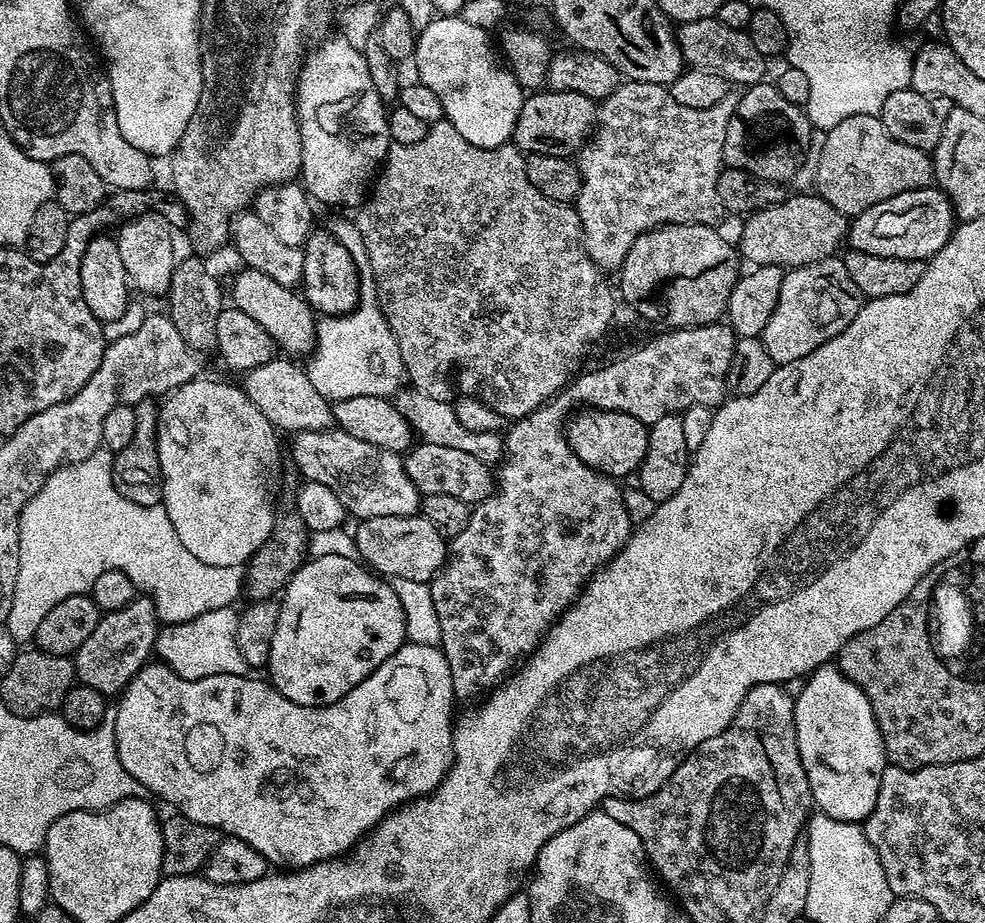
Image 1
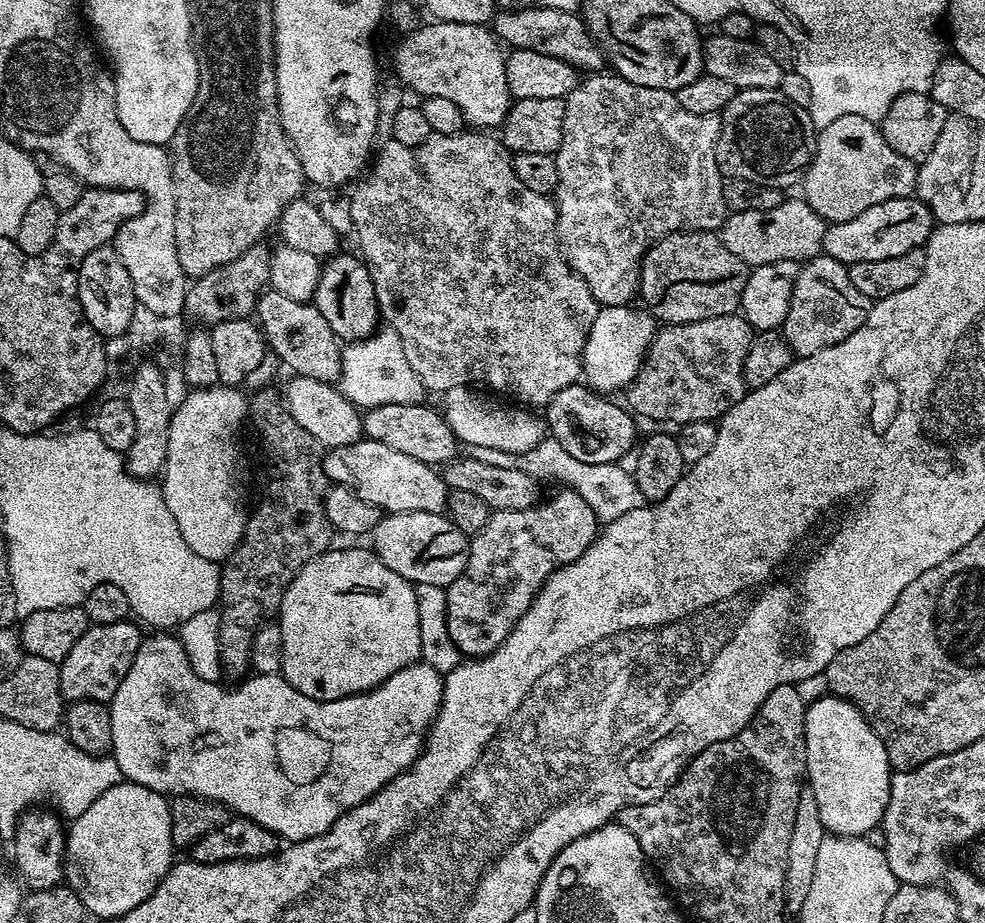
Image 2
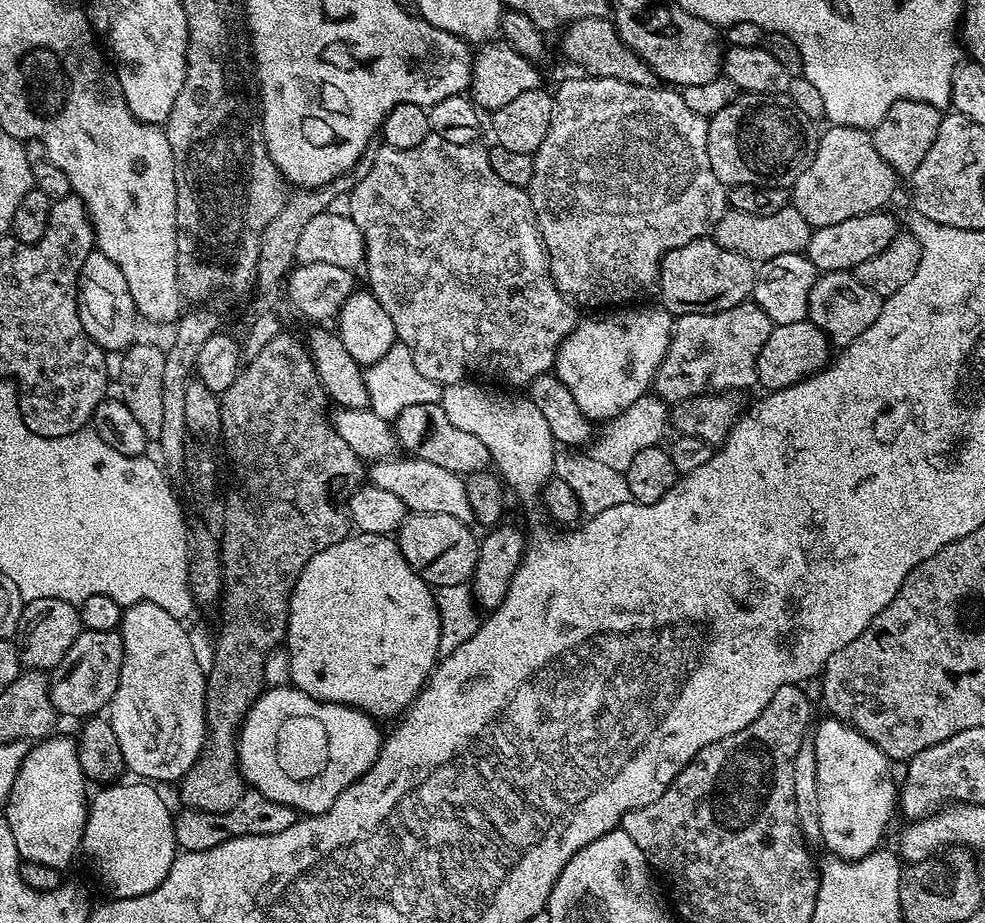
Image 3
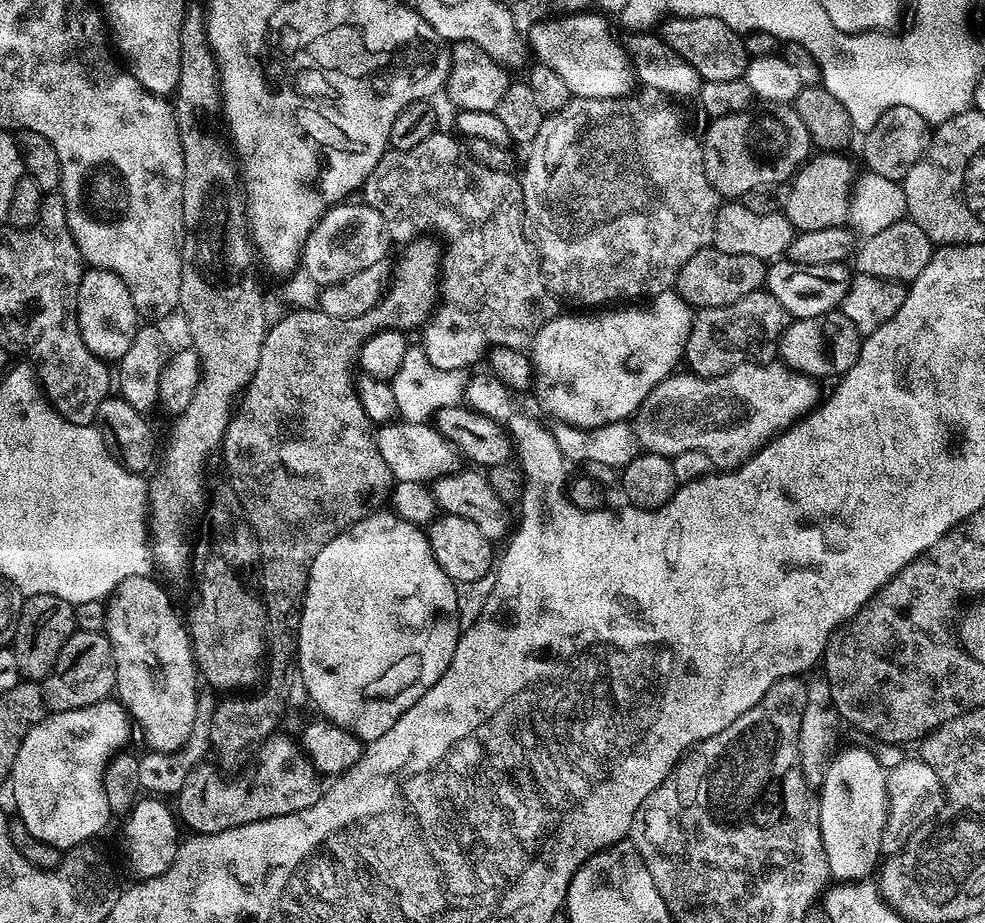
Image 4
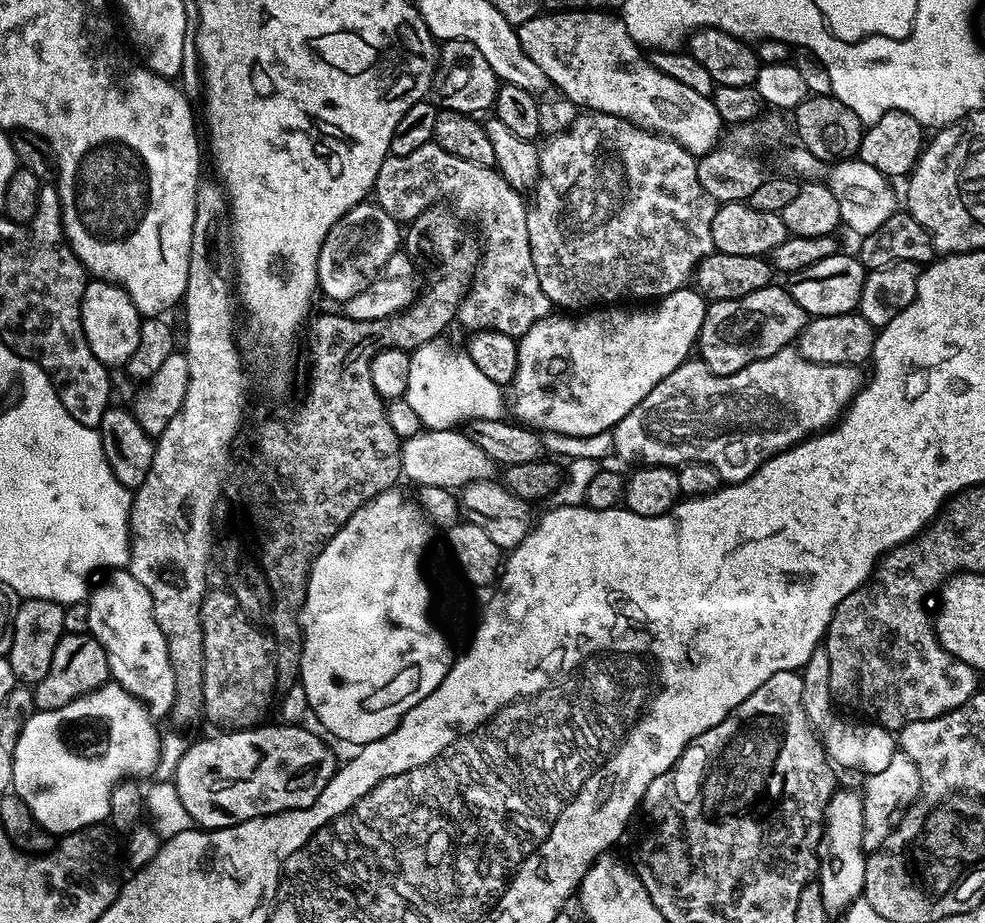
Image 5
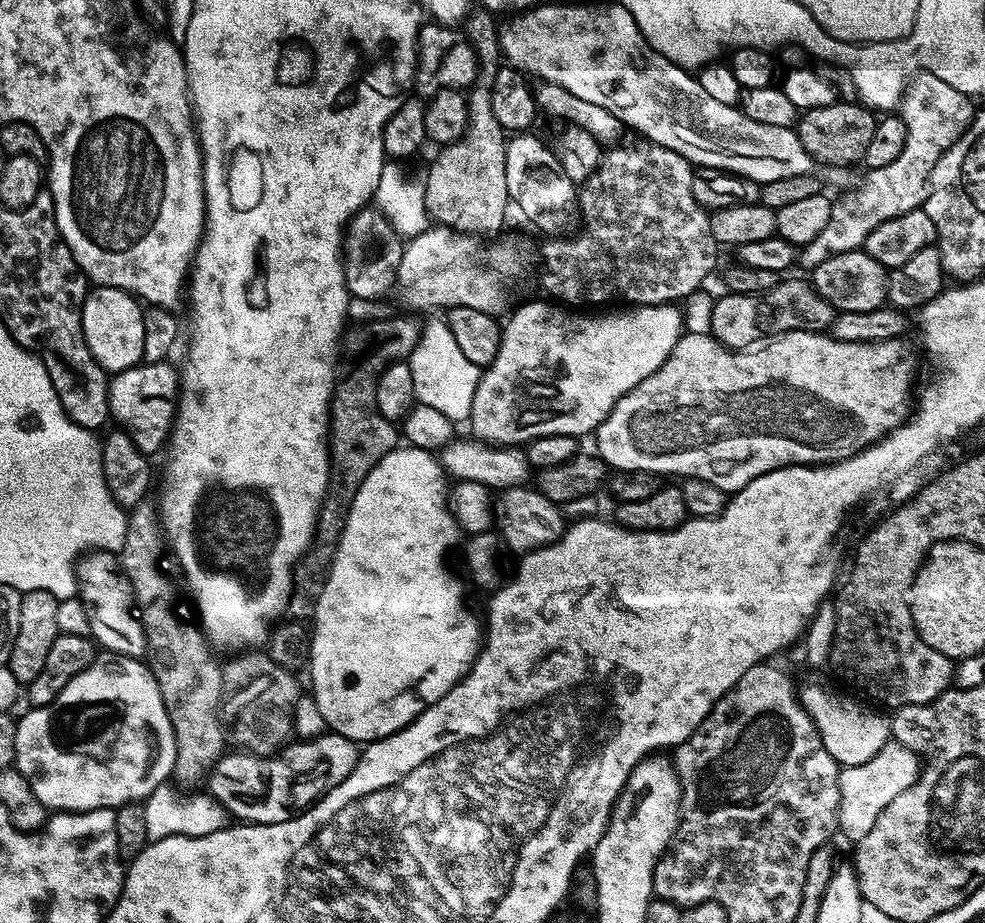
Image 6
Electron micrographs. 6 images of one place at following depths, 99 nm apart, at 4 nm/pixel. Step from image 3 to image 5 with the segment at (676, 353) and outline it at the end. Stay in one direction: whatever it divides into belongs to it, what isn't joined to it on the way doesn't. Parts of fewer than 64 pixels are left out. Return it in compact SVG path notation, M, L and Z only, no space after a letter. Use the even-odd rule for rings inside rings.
M776 287L754 290L754 294L746 294L746 298L714 300L708 304L698 341L698 356L714 374L729 376L750 366L750 362L778 354L808 325L810 316L794 300L789 289Z

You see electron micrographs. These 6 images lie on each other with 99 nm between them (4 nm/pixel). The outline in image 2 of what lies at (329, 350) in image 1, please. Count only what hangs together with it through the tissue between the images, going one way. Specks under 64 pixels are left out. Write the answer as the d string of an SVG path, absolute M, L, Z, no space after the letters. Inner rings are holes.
M384 326L364 340L349 343L343 349L338 379L340 393L361 410L391 404L418 404L425 399L424 383L406 362L402 342L393 328Z

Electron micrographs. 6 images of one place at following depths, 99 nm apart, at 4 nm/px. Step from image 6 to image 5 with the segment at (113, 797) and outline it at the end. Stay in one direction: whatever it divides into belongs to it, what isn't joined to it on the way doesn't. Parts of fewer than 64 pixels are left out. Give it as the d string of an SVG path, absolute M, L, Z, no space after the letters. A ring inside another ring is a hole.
M115 682L74 698L74 702L58 710L33 711L24 721L14 746L11 791L20 796L26 806L30 806L30 814L34 814L40 827L51 832L53 837L59 838L83 828L103 825L110 814L113 790L123 780L148 776L159 766L160 732L155 723L157 721L148 704ZM76 714L96 714L110 718L110 764L86 762L66 752L66 728L62 728L60 738L58 724L62 718L72 718Z

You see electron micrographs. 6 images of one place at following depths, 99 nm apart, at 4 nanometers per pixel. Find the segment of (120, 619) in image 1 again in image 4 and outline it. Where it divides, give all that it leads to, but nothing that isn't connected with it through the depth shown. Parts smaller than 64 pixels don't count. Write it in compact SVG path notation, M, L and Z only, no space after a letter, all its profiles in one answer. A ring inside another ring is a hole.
M103 632L72 633L54 662L54 670L42 681L44 689L44 707L49 713L66 710L82 710L84 706L94 706L109 699L116 687L116 663L114 650Z

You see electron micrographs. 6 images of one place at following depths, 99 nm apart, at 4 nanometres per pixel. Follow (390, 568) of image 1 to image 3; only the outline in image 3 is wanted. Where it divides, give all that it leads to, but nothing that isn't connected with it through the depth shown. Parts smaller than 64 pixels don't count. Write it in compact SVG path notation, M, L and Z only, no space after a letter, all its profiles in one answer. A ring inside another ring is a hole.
M414 512L398 529L398 543L410 567L437 590L471 581L480 553L480 540L472 530L458 518L450 518L450 514Z

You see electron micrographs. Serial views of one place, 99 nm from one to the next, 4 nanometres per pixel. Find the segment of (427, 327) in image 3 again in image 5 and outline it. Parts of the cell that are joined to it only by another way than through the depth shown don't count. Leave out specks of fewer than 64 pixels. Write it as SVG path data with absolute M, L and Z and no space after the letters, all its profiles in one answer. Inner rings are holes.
M434 142L418 146L411 154L401 156L388 155L382 162L382 170L378 170L374 189L375 203L379 204L386 214L390 214L398 222L410 222L418 214L433 207L442 196L453 196L464 208L472 208L484 231L480 267L470 281L468 293L460 302L458 309L459 323L464 323L468 330L489 328L502 334L519 338L524 332L544 316L553 311L554 305L546 298L546 290L542 290L542 282L538 282L538 270L534 270L534 258L530 254L530 230L526 230L526 218L529 205L524 204L525 197L506 182L495 167L478 166L474 162L466 162L462 158L454 158L442 146Z

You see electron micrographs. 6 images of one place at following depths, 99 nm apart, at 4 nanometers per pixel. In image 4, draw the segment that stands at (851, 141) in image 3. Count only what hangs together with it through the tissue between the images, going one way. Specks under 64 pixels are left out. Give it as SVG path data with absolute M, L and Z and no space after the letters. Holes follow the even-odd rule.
M821 151L813 155L787 185L788 197L782 209L784 216L796 232L826 230L830 226L845 227L849 223L848 207L853 200L853 184L857 177L858 169L844 154Z

